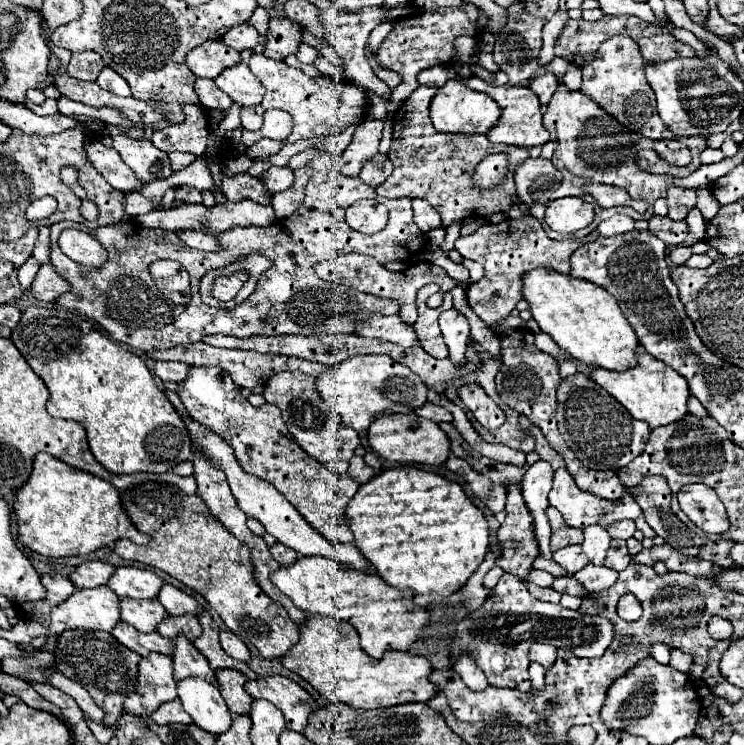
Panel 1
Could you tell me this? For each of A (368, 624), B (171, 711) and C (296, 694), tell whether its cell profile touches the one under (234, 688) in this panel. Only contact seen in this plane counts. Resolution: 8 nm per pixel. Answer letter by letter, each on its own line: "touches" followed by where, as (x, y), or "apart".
A: apart
B: apart
C: touches (247, 691)

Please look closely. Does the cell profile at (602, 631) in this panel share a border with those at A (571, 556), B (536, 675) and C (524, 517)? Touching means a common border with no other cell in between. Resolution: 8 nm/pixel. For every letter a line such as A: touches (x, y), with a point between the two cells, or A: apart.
A: apart
B: touches (527, 670)
C: touches (515, 575)

